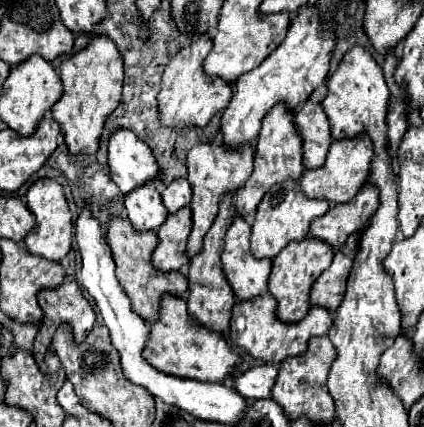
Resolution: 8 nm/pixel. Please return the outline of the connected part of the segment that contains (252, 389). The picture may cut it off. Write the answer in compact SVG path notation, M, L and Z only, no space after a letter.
M271 364L255 366L241 376L235 376L235 390L249 400L265 400L271 398L271 388L277 380L277 368Z

